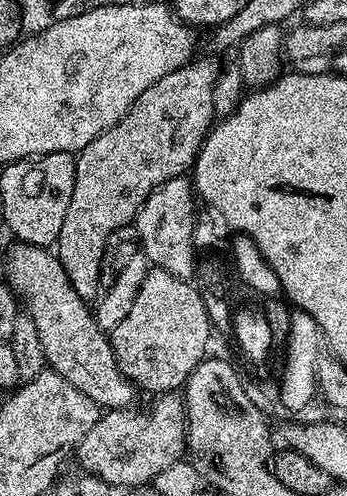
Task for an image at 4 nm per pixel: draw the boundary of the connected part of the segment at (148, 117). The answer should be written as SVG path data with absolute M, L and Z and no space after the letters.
M196 58L173 73L165 73L161 81L153 81L117 125L75 155L73 198L61 224L57 254L73 289L84 301L100 294L99 274L111 234L126 223L134 224L149 193L194 168L203 139L216 118L213 89L221 63L215 60L218 58L207 58L211 59Z

